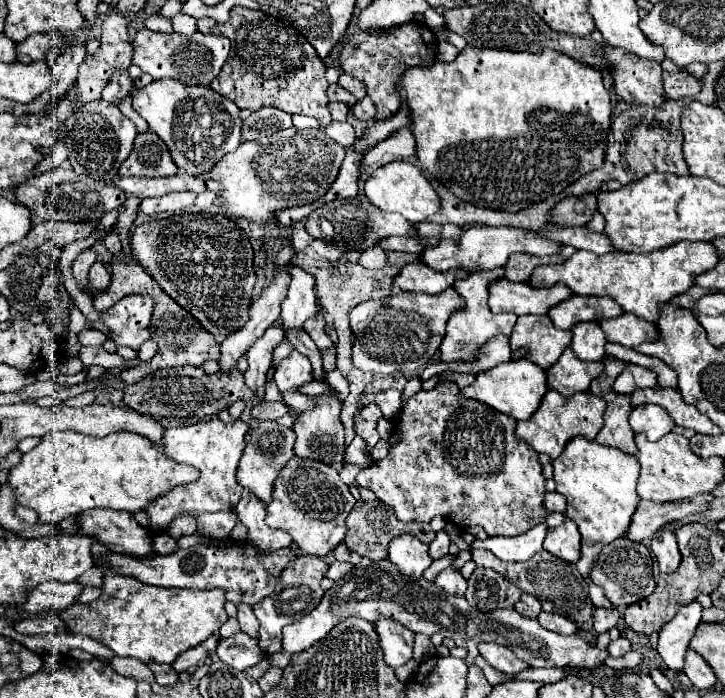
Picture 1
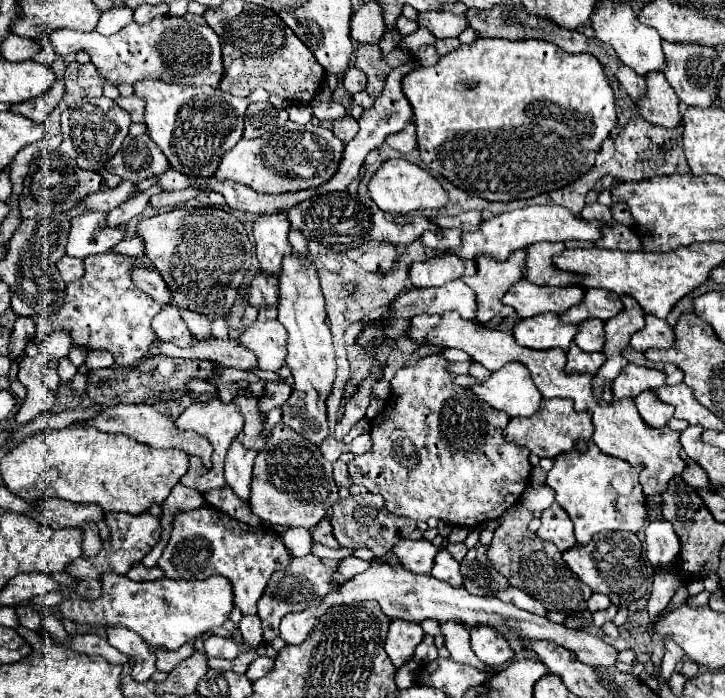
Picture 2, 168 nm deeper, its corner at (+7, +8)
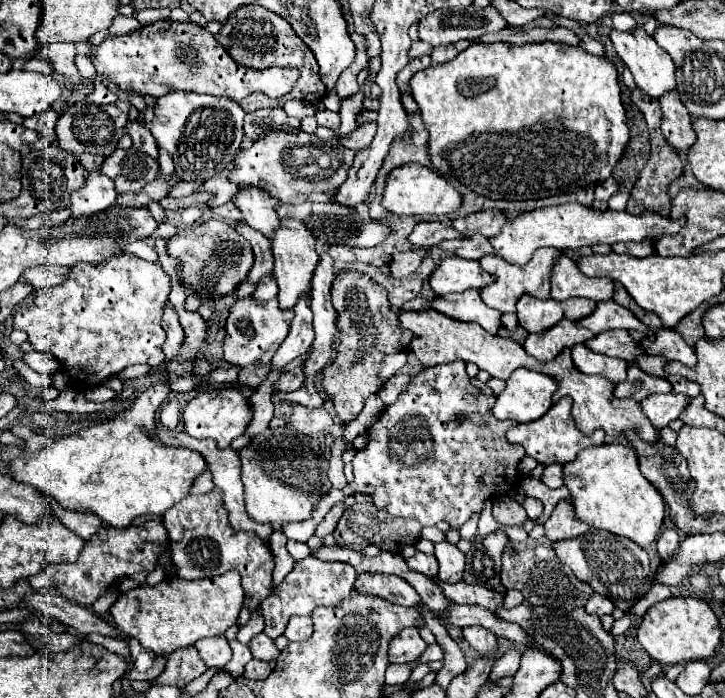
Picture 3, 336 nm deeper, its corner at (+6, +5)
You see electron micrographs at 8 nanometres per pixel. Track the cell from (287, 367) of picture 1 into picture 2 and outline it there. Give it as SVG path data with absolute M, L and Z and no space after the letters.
M255 322L239 336L239 342L257 356L261 370L275 372L285 364L287 332L279 322Z

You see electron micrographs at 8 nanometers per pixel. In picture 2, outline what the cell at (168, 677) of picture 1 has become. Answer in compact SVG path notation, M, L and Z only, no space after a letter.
M105 628L105 632L107 632L109 644L115 646L119 652L127 654L135 662L131 676L137 682L145 682L157 672L155 668L157 658L153 650L141 640L141 636L137 636L135 632L129 632L127 628Z

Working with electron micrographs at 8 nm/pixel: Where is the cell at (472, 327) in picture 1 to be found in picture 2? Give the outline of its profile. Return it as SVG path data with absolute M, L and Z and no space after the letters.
M525 250L513 252L505 262L489 260L487 256L477 258L477 272L473 276L463 276L461 280L477 296L477 316L479 324L485 324L493 318L507 318L513 314L509 306L501 304L501 296L507 288L521 278L525 264Z

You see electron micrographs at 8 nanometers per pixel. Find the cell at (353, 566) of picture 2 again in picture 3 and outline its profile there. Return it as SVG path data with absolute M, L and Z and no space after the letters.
M366 573L356 579L354 589L362 591L364 595L378 595L390 603L406 605L406 607L412 607L420 601L420 595L416 593L416 589L408 581L404 581L402 577L396 577L396 575Z

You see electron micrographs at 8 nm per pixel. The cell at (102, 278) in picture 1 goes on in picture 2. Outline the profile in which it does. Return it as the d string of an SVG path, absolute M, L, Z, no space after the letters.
M63 256L59 260L61 264L57 264L59 272L61 272L61 278L65 282L75 282L79 280L83 274L85 274L85 264L81 258L71 258L71 256Z

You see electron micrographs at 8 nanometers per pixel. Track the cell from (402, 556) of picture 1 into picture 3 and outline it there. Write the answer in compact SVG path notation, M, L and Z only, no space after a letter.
M416 553L414 557L410 557L408 561L408 567L412 571L418 571L422 575L428 575L428 577L436 577L438 575L438 561L434 559L434 555L424 555L424 553Z

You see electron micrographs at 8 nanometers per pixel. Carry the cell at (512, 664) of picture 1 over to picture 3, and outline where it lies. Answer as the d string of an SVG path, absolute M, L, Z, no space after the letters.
M464 627L462 629L464 639L474 647L480 655L494 655L496 651L496 635L482 627Z

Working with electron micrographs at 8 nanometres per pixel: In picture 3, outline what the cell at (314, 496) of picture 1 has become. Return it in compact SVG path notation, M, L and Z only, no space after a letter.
M292 425L284 429L268 429L264 435L254 437L248 447L242 447L238 455L246 487L246 509L254 521L272 525L304 521L310 517L310 511L320 497L330 491L324 441L314 435L304 435Z

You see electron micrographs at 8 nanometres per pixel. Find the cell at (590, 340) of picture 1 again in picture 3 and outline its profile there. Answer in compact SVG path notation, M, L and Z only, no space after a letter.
M606 331L590 339L586 347L590 347L594 353L618 357L628 363L636 363L636 357L644 355L644 349L630 337L628 331Z

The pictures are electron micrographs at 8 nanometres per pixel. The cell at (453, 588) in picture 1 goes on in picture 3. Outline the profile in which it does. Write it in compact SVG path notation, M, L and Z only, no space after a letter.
M442 541L434 545L434 555L440 563L440 573L438 579L446 581L446 583L458 583L462 581L462 573L464 573L464 553L460 553L460 549L450 543L450 541Z

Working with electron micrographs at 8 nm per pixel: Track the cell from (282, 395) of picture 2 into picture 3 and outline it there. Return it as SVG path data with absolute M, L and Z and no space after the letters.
M304 365L282 373L280 381L276 383L276 389L280 389L280 391L296 391L296 389L302 387L302 383L304 383Z

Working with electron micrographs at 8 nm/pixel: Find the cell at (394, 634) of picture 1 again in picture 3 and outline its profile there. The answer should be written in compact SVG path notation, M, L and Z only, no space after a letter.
M406 627L392 639L388 647L390 663L410 663L418 659L426 647L428 645L420 637L420 631L416 627Z

